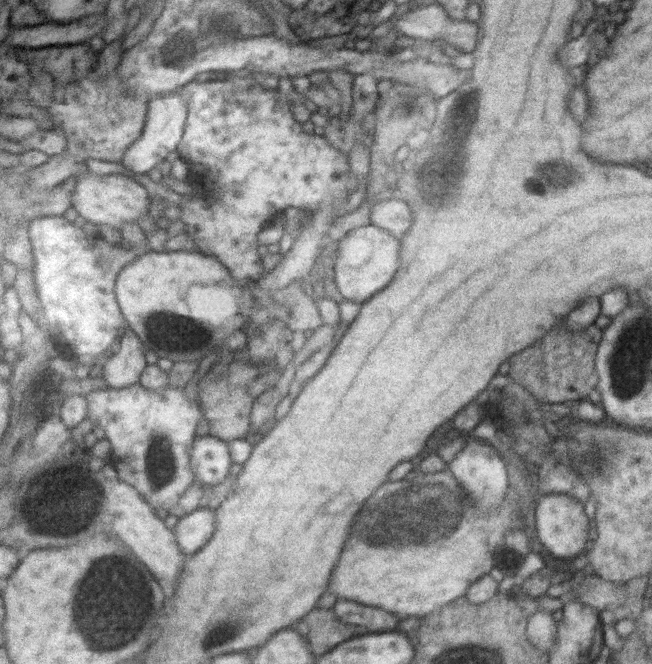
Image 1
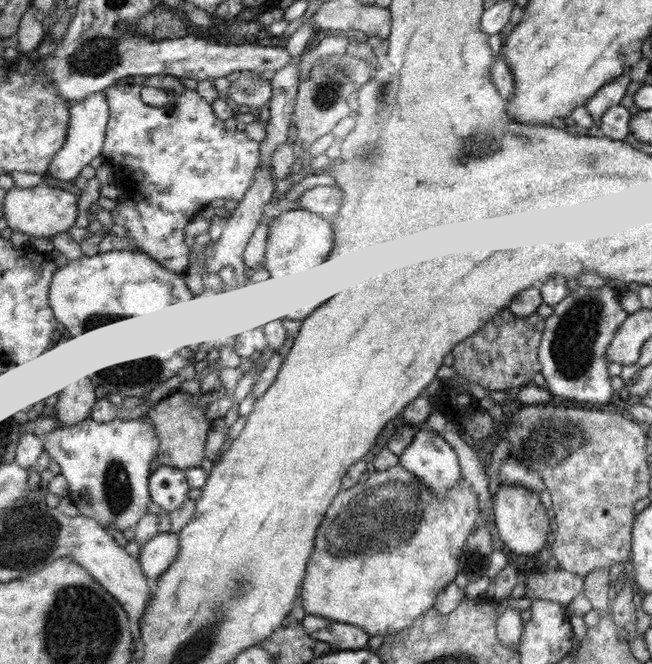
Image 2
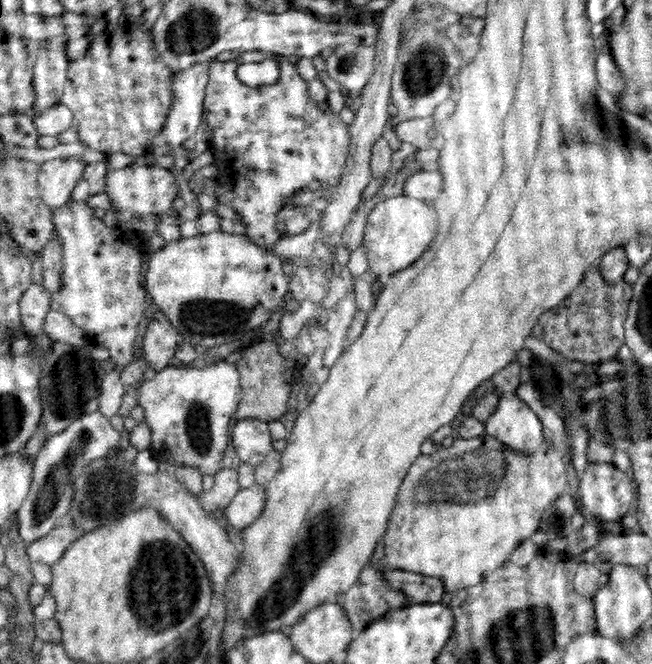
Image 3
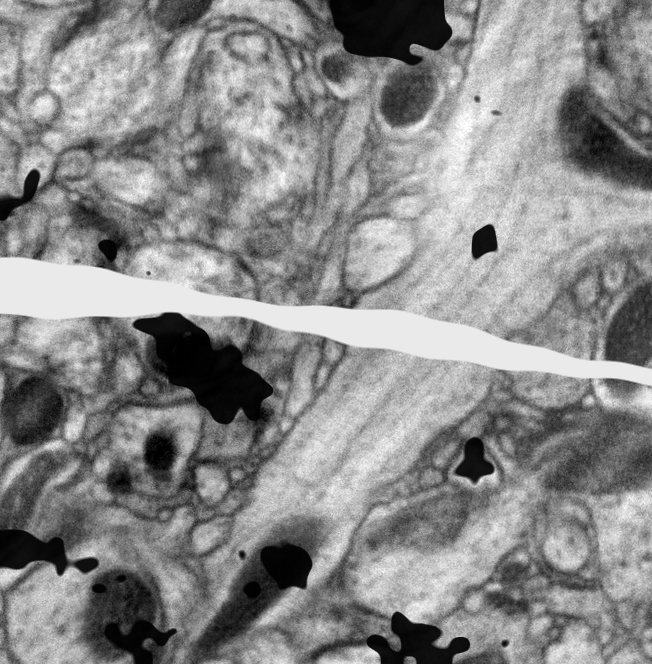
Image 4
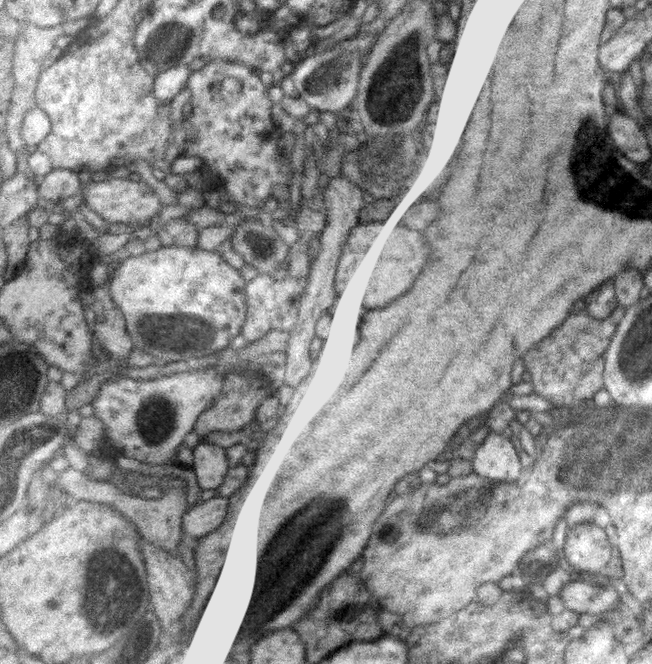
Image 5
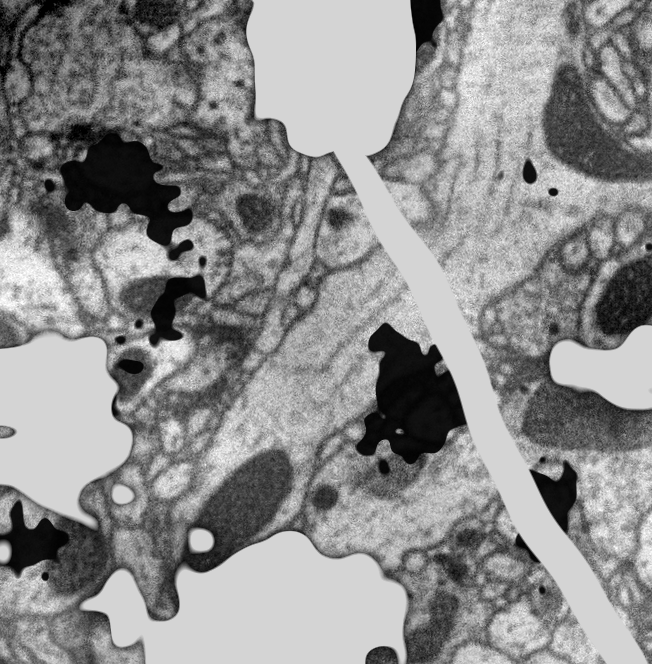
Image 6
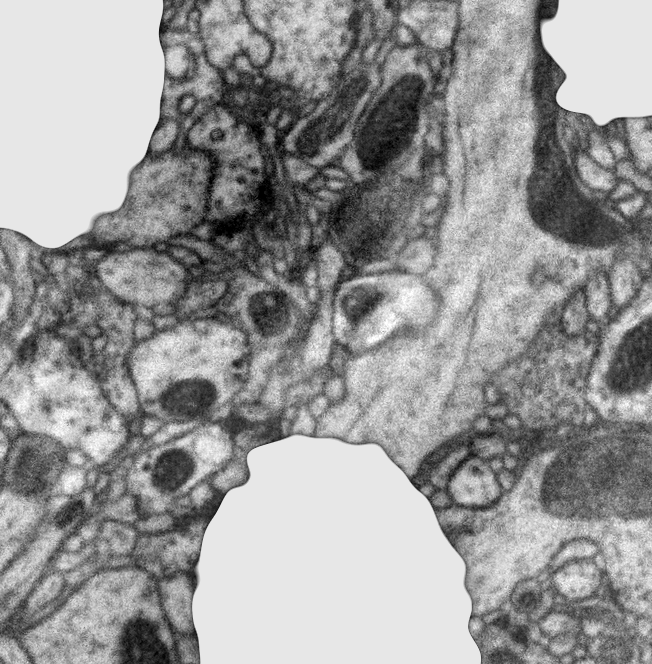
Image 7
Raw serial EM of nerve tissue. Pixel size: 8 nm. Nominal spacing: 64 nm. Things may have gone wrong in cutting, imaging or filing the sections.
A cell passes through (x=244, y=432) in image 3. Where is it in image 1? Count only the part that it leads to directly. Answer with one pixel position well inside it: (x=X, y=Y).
(x=209, y=457)

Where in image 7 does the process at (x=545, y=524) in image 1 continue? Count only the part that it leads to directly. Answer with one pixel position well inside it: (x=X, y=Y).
(x=579, y=579)

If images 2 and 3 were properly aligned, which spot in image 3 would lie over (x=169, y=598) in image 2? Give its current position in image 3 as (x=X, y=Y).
(x=250, y=556)

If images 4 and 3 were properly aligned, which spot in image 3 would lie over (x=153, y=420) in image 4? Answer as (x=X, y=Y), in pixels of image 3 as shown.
(x=190, y=382)

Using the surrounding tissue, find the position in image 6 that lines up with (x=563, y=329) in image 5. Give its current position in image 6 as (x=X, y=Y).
(x=539, y=285)

